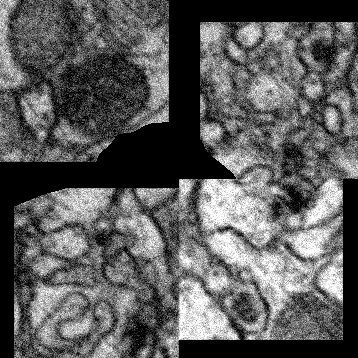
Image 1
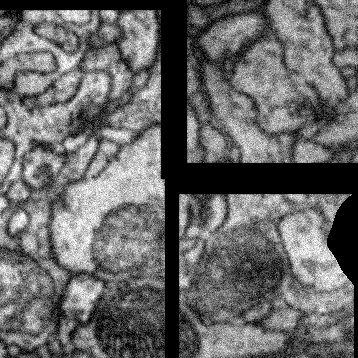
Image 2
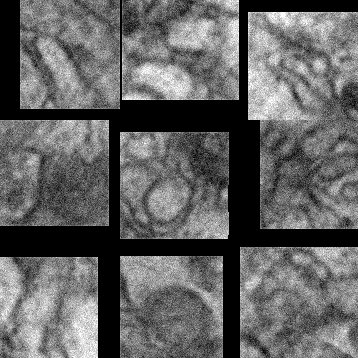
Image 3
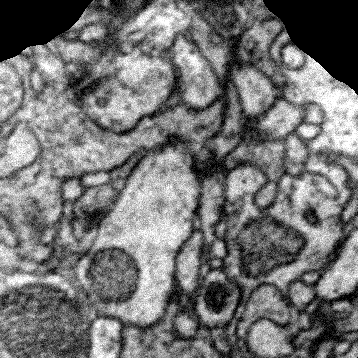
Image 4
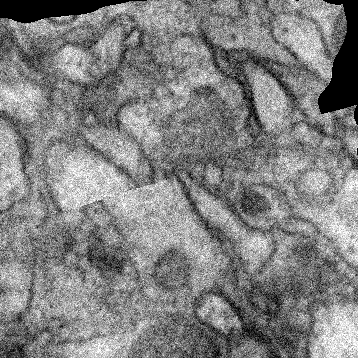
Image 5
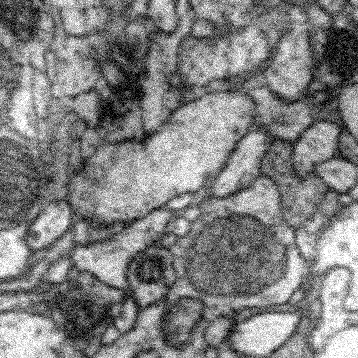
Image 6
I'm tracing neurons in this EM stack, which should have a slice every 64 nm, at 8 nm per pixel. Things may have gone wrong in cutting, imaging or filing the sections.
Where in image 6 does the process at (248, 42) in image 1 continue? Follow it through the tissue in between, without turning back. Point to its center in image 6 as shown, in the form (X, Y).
(217, 331)

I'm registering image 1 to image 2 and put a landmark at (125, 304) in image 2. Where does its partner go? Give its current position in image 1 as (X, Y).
(76, 85)

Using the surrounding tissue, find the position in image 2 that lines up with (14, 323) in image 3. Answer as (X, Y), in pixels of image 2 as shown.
(253, 115)

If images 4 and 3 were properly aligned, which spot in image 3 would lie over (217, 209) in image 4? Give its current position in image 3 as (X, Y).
(287, 47)

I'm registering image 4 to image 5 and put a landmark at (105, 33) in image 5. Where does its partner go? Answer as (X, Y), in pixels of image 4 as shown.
(301, 104)

